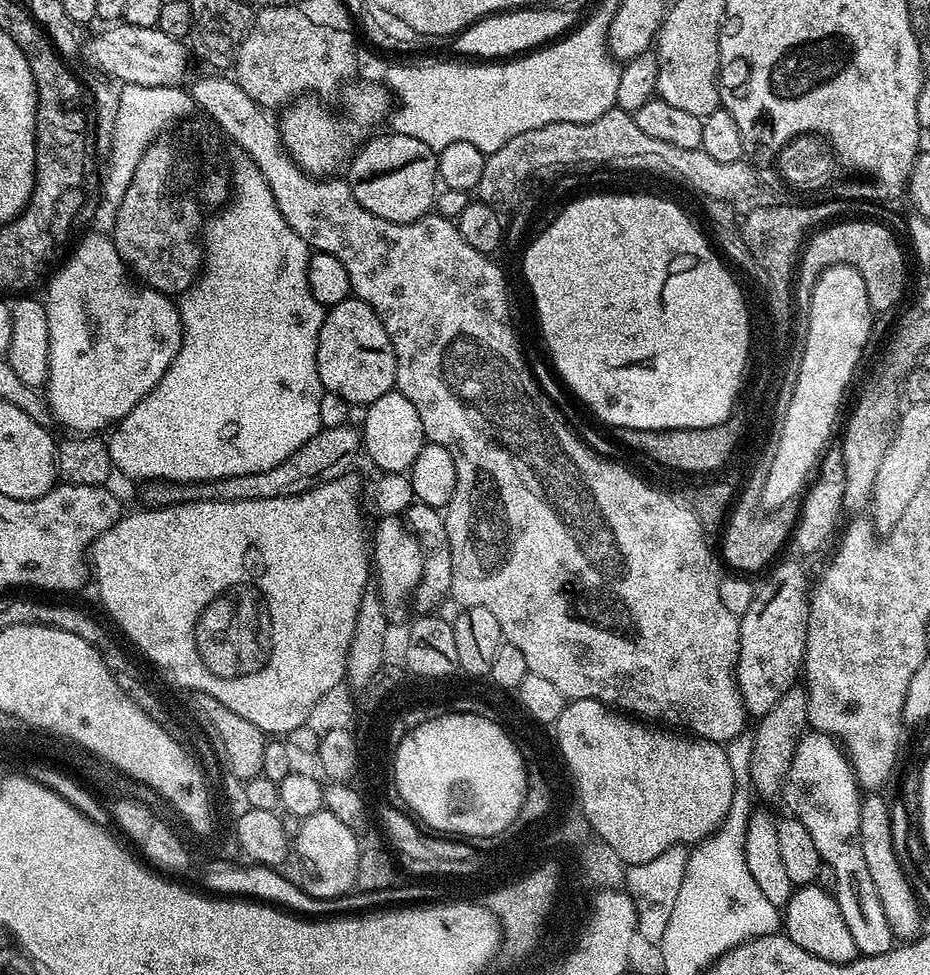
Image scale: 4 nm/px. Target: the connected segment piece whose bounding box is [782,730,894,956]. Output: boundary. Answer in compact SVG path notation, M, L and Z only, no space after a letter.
M812 730L804 735L796 747L794 762L790 762L790 774L786 774L782 800L788 803L787 811L802 822L810 838L814 838L821 861L832 866L837 874L834 895L840 903L846 930L850 930L850 938L854 938L857 953L873 956L889 952L894 947L894 937L883 913L877 887L870 879L865 858L862 858L861 799L856 773L841 745L824 732Z

